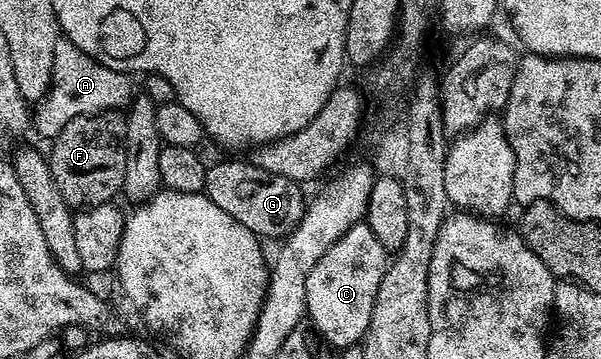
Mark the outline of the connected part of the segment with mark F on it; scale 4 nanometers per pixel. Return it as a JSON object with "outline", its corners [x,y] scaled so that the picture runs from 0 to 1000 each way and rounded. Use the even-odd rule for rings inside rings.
{"outline":[[[200,306],[125,326],[125,337],[111,337],[111,348],[105,348],[98,382],[87,387],[83,409],[88,412],[78,421],[82,468],[98,538],[105,538],[105,560],[111,560],[116,579],[140,582],[180,565],[190,552],[188,540],[201,532],[208,479],[208,337],[210,323]]]}

